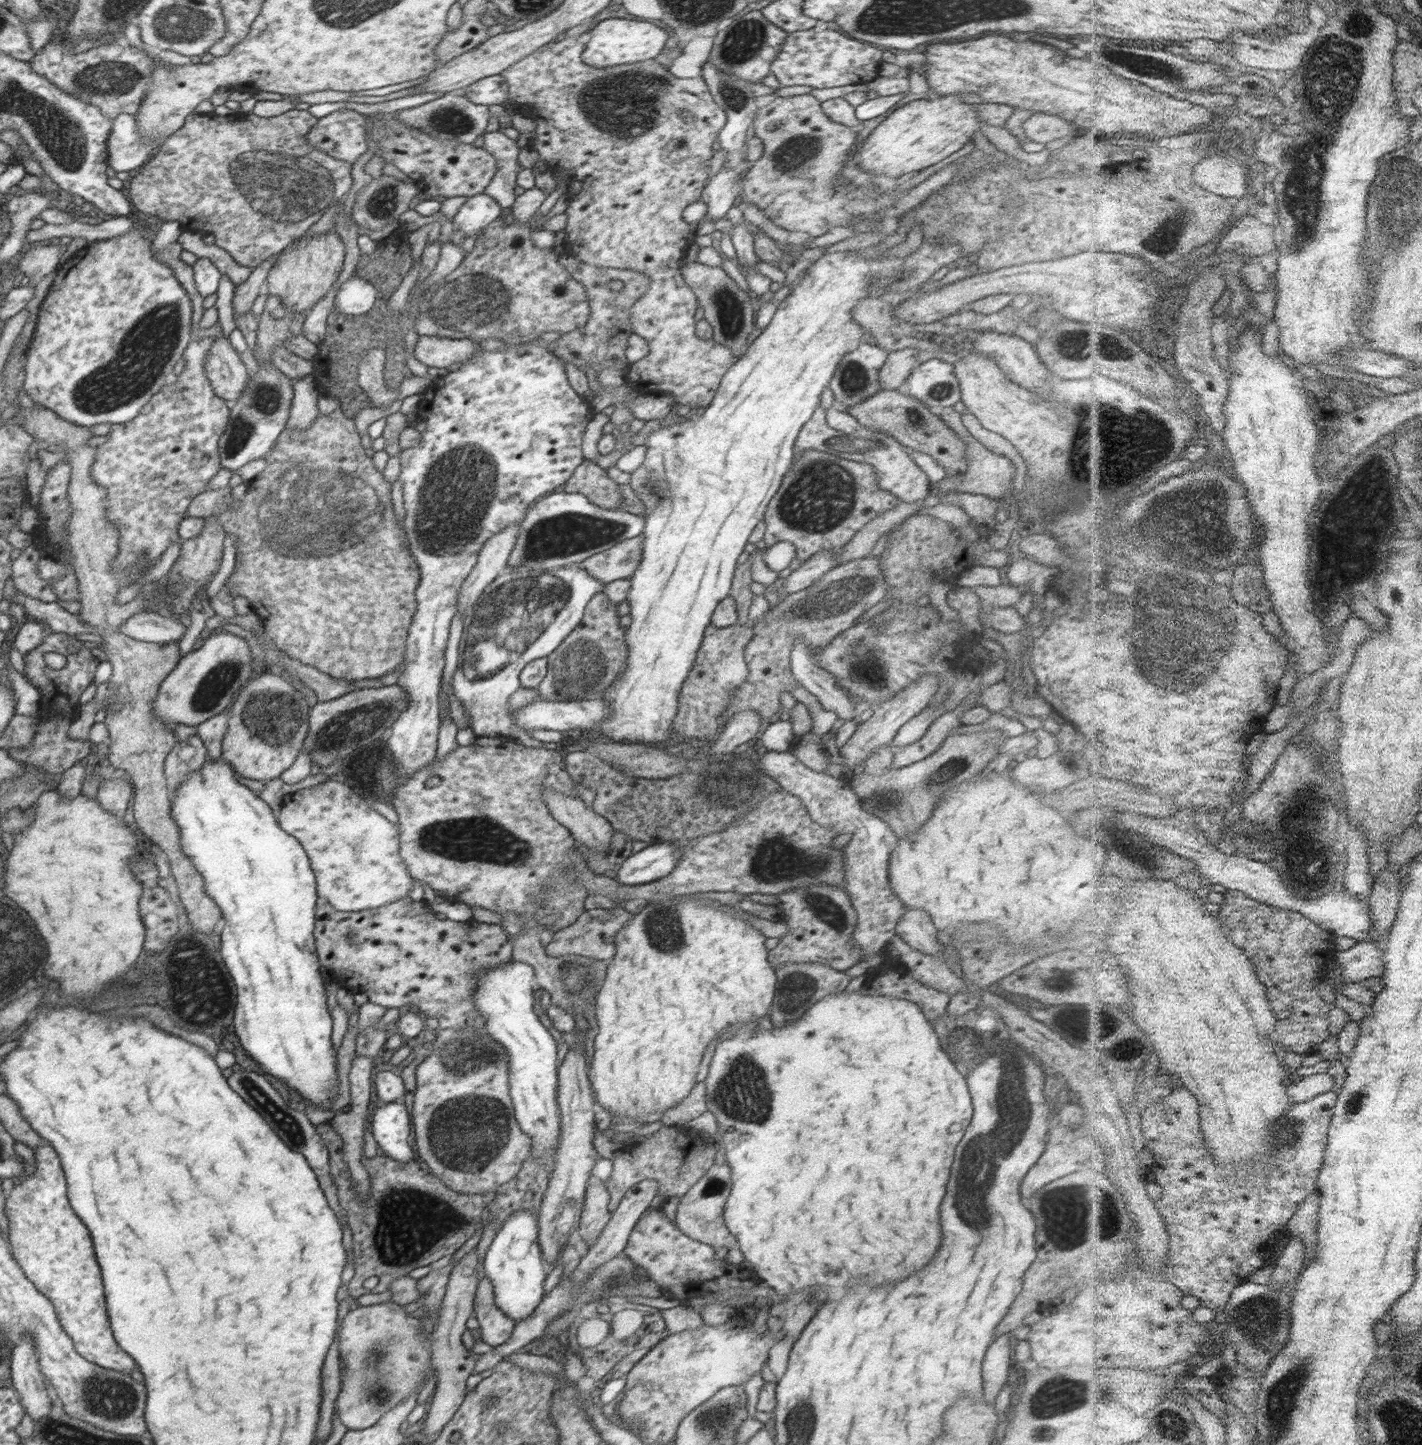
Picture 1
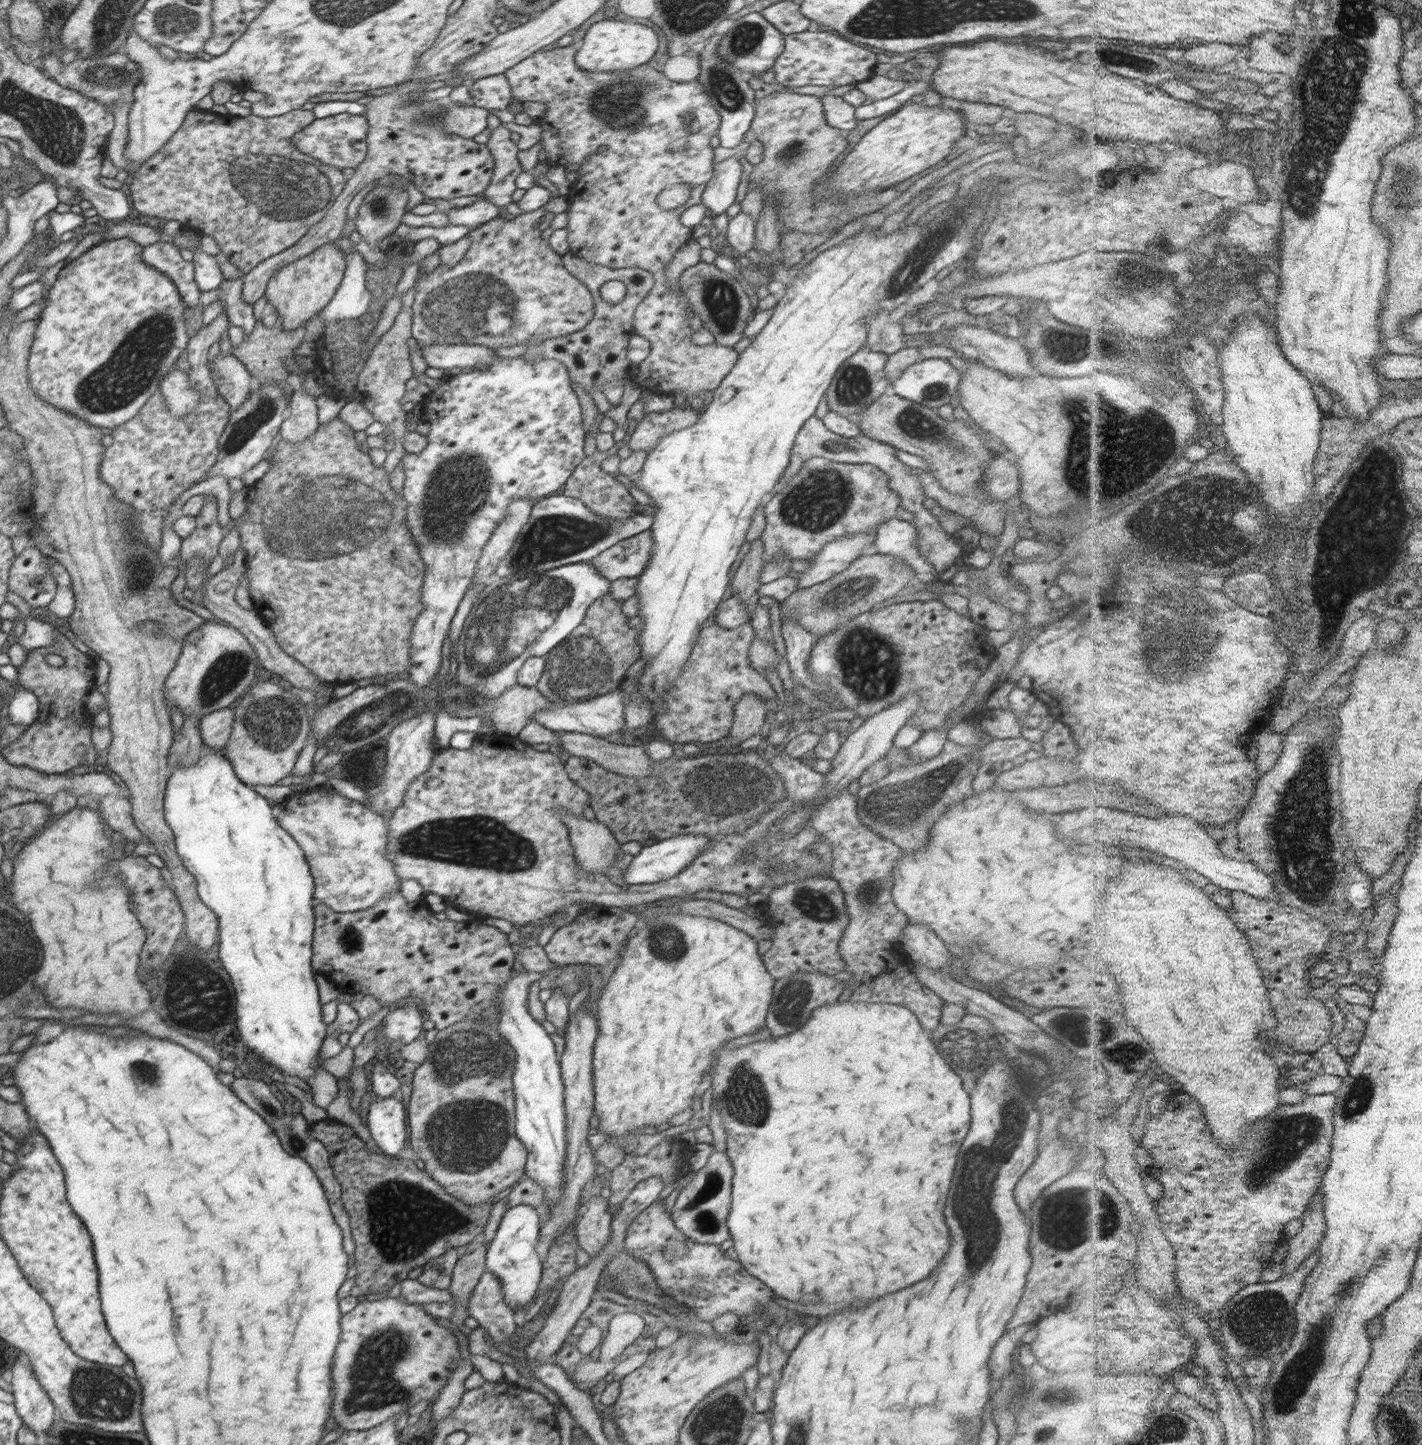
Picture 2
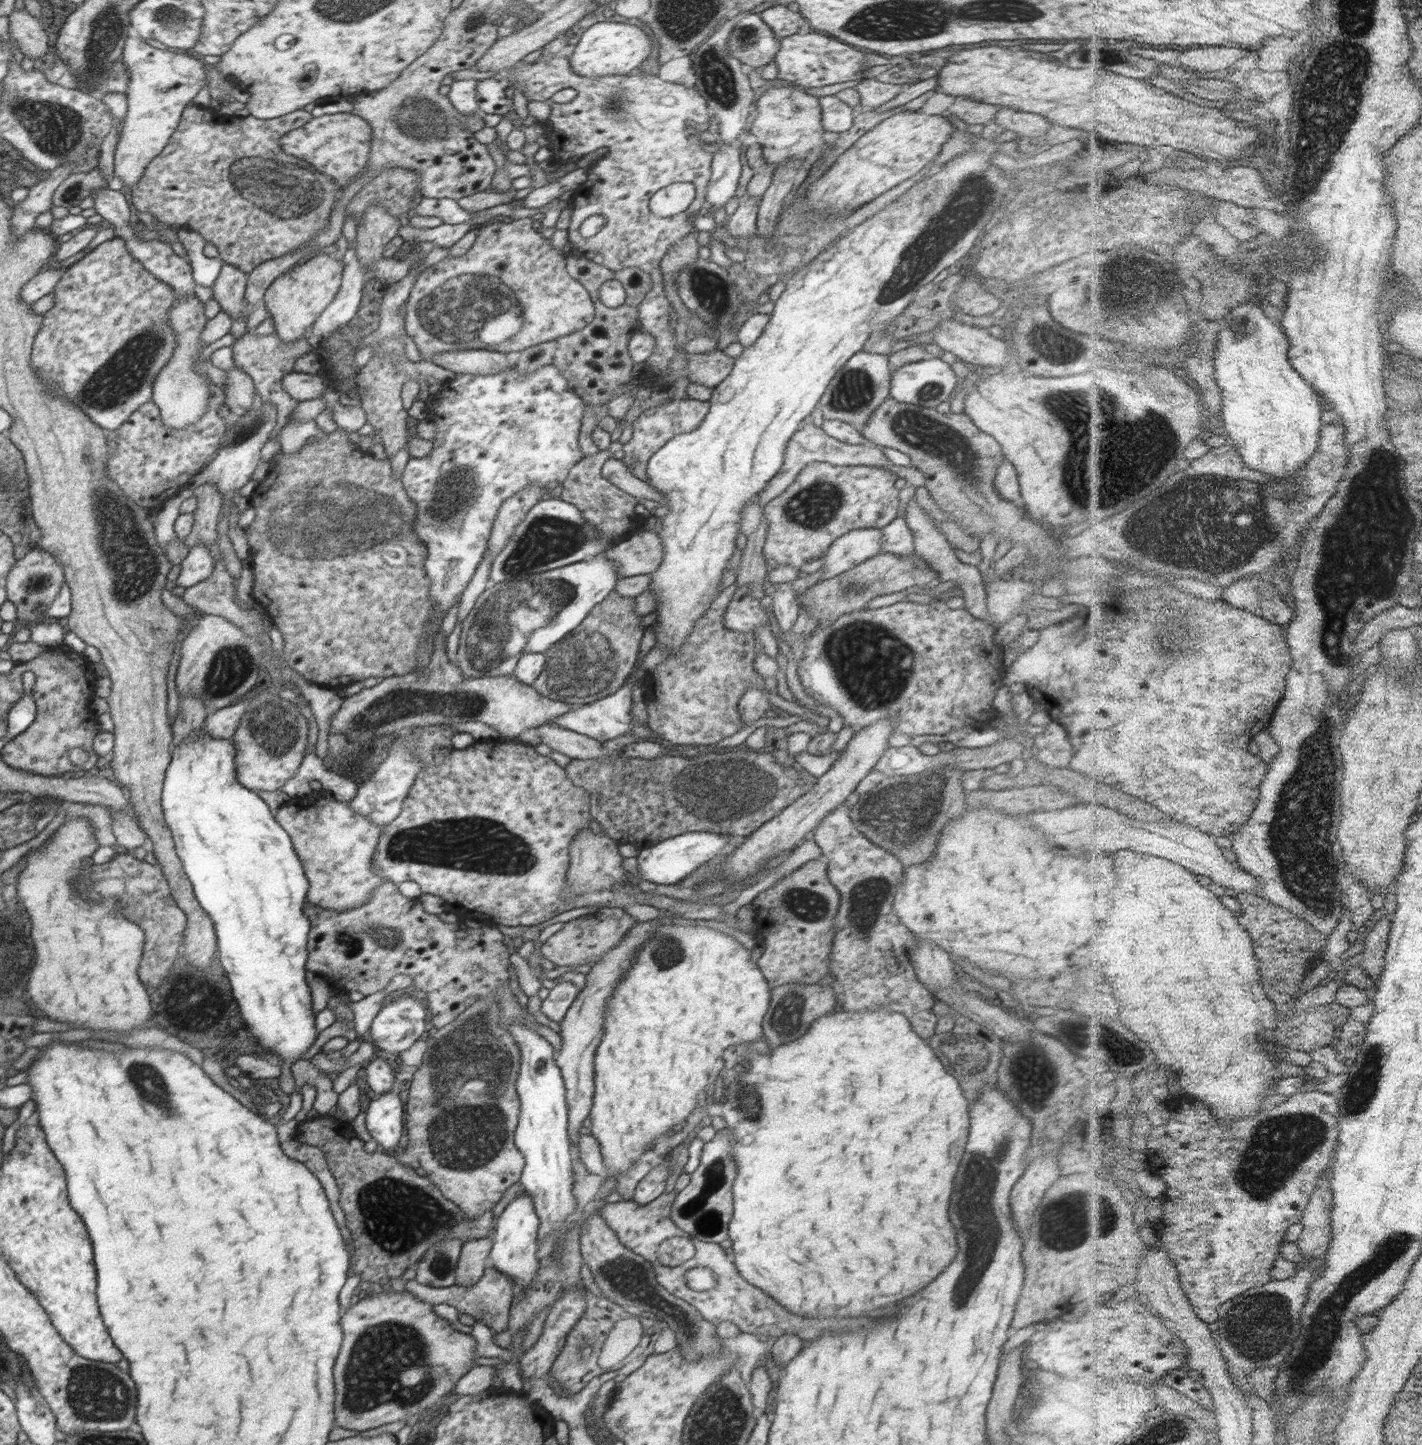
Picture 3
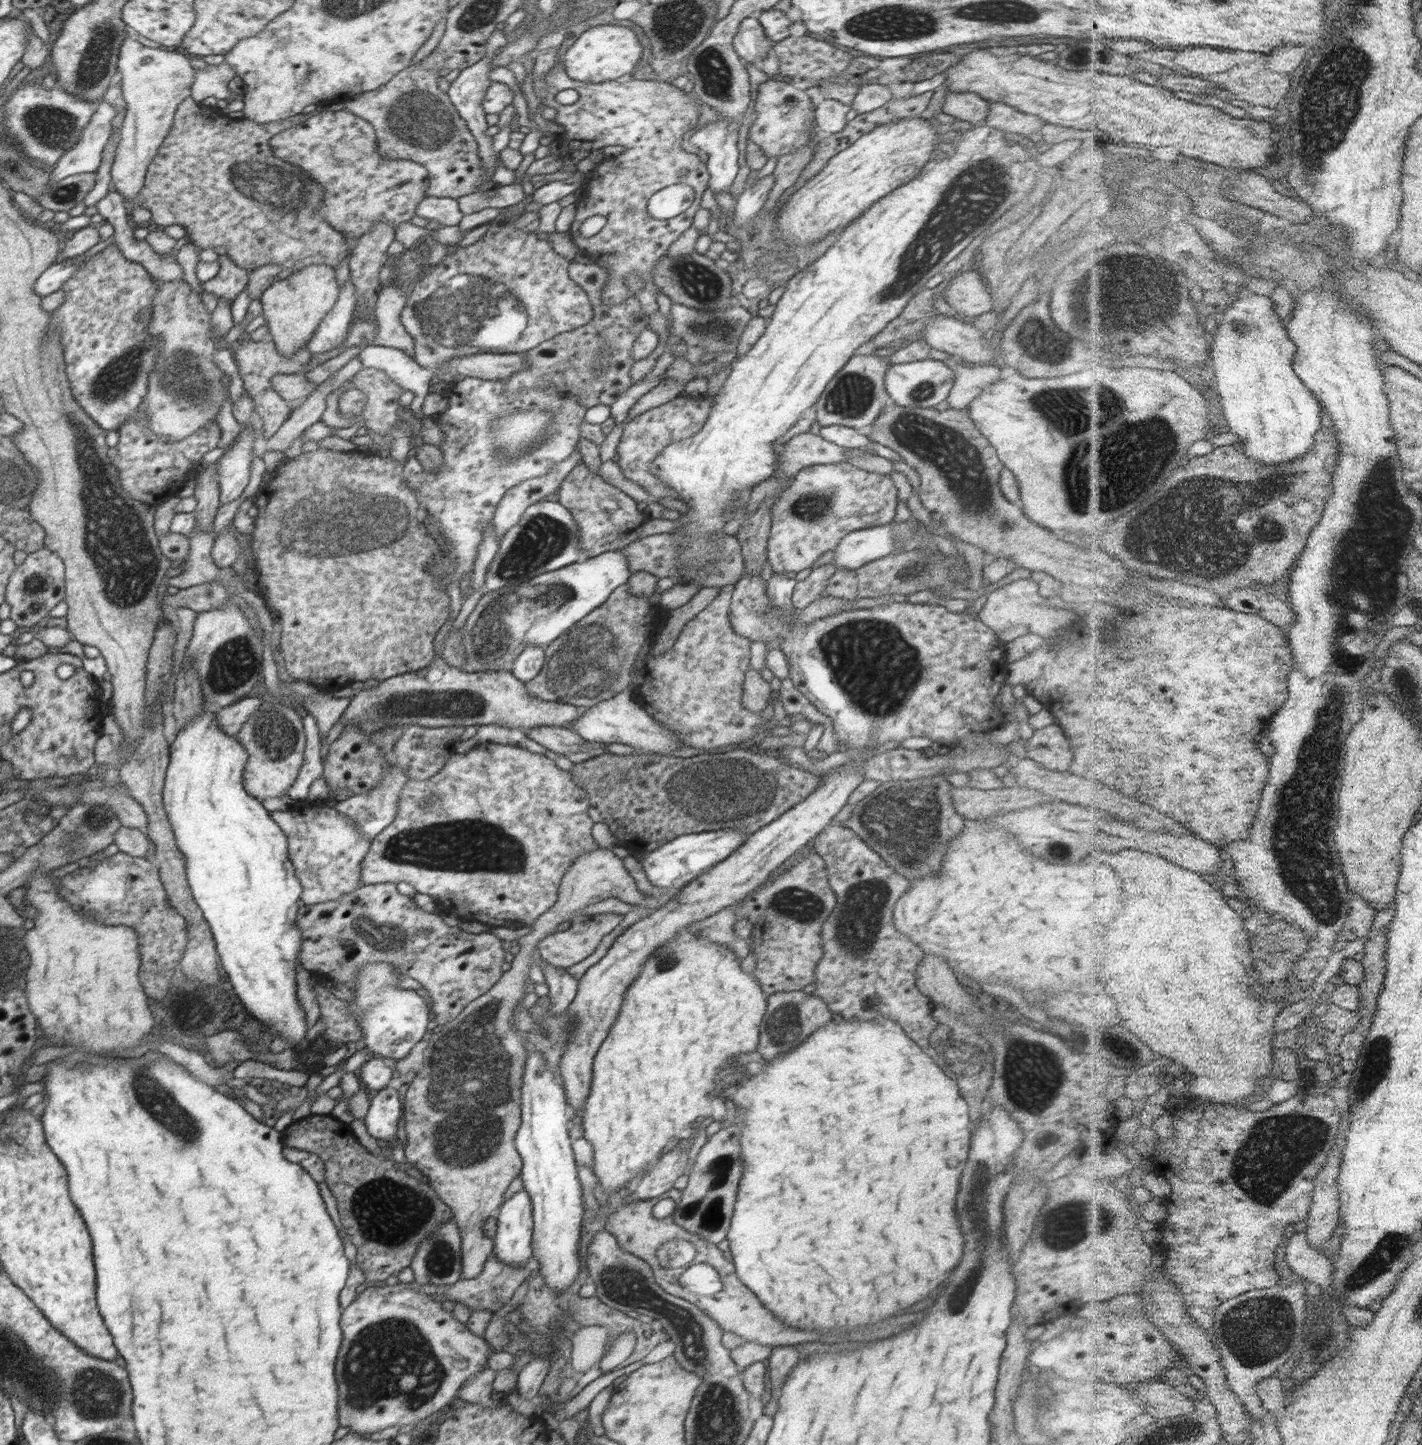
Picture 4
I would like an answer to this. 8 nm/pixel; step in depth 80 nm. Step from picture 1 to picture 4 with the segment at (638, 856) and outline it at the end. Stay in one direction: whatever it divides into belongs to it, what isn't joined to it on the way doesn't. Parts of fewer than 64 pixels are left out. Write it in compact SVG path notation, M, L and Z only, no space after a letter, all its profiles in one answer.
M735 827L714 829L708 832L684 833L671 841L663 842L660 848L645 853L643 859L647 879L654 886L680 889L691 880L710 871L715 864L728 858L747 839L742 829Z

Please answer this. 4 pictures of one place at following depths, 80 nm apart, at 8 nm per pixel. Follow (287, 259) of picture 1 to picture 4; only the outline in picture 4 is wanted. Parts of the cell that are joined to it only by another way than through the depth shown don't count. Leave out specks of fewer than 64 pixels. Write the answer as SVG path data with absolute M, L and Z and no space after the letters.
M310 265L289 277L272 283L259 299L271 340L283 356L295 354L308 345L322 319L332 310L339 297L336 269L326 265Z

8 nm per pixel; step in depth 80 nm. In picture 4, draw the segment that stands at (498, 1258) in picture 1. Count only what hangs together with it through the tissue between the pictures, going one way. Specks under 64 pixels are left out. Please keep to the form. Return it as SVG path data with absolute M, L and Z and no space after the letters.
M524 1189L505 1201L497 1212L497 1235L490 1253L515 1267L534 1266L532 1212L531 1198Z

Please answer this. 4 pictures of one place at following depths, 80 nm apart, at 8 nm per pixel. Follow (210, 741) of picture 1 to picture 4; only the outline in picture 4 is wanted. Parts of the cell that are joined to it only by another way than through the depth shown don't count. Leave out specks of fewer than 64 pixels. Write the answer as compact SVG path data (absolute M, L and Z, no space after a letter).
M244 697L227 707L216 710L218 726L229 736L237 736L246 720L260 710L263 702L258 697Z

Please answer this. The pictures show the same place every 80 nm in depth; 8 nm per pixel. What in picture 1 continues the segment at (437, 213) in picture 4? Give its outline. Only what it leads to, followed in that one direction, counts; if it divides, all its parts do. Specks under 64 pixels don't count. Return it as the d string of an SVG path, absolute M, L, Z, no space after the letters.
M485 194L468 197L460 210L452 216L453 228L460 230L468 242L493 220L503 216L506 211Z

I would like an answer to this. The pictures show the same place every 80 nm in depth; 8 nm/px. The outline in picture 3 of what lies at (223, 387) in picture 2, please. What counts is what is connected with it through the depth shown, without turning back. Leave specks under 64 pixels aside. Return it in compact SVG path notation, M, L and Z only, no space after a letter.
M235 366L227 372L228 388L224 388L225 404L232 412L233 417L242 416L251 409L255 386L252 379L243 371Z

